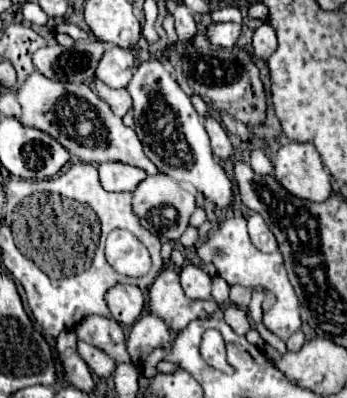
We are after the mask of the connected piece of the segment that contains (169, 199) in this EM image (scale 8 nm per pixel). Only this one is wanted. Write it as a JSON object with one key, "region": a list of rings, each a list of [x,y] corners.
{"region":[[[166,174],[144,178],[132,192],[132,210],[138,216],[140,224],[144,224],[144,222],[150,224],[148,222],[150,210],[162,208],[162,206],[174,206],[178,212],[178,218],[168,228],[162,228],[156,232],[164,232],[164,240],[178,242],[178,238],[188,228],[190,214],[196,208],[194,196]]]}

